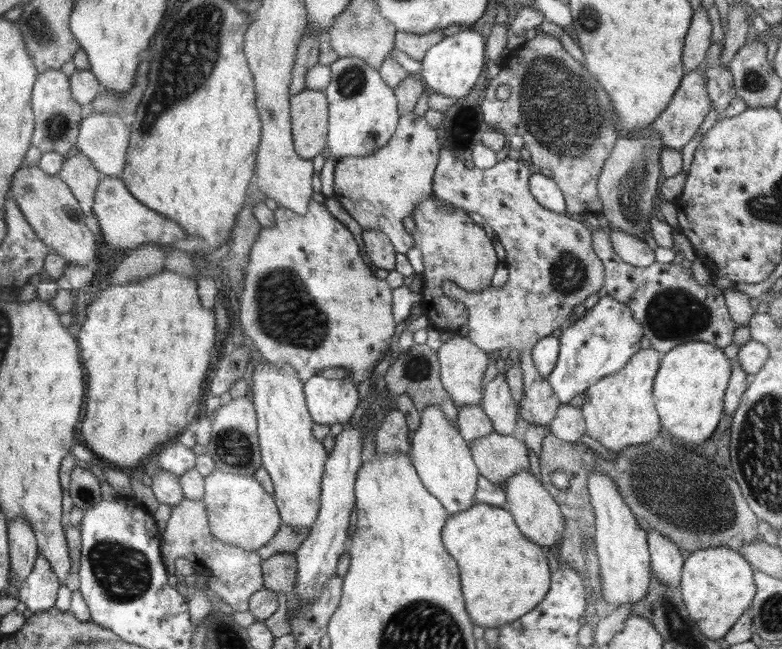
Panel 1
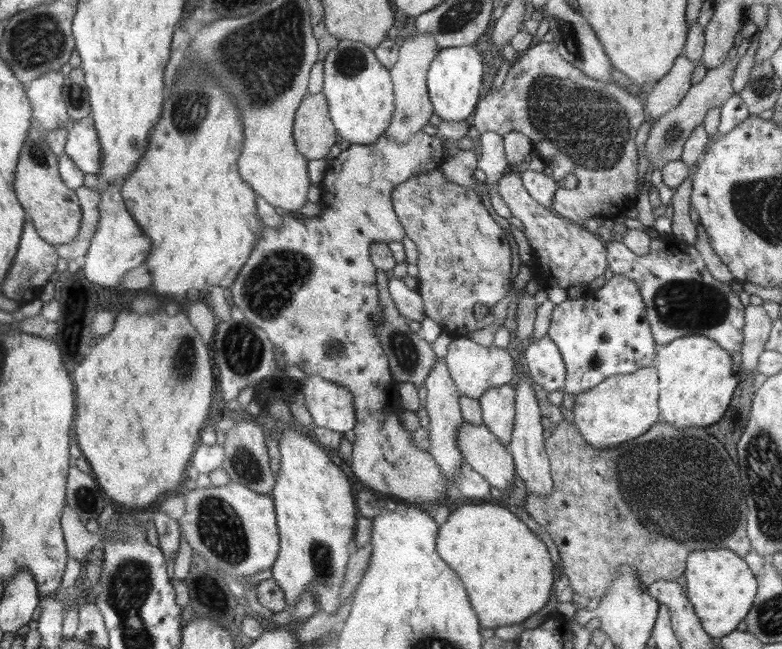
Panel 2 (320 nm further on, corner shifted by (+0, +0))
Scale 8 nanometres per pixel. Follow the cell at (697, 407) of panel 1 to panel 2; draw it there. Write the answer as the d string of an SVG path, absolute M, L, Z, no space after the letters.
M686 336L672 340L672 343L662 346L655 354L653 367L658 369L660 414L664 422L678 429L686 426L708 426L718 422L730 405L739 383L739 375L732 371L731 353L706 336Z

